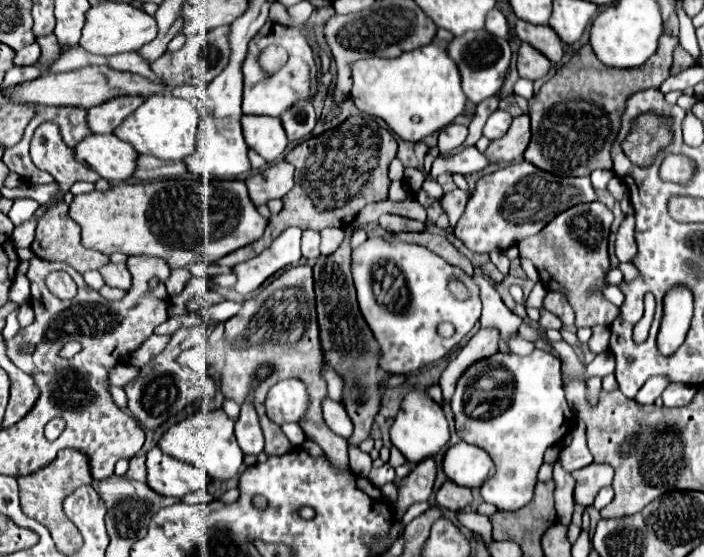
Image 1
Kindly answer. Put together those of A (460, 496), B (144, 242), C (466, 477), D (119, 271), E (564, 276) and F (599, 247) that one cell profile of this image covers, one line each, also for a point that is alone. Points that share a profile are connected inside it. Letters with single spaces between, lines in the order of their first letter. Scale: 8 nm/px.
A
B
C
D
E F

